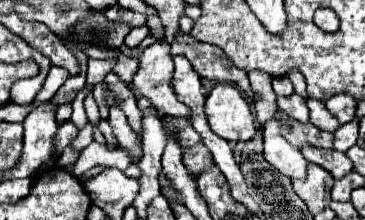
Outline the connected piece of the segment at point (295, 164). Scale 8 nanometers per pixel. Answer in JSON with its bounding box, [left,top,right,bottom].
[263,118,307,178]

